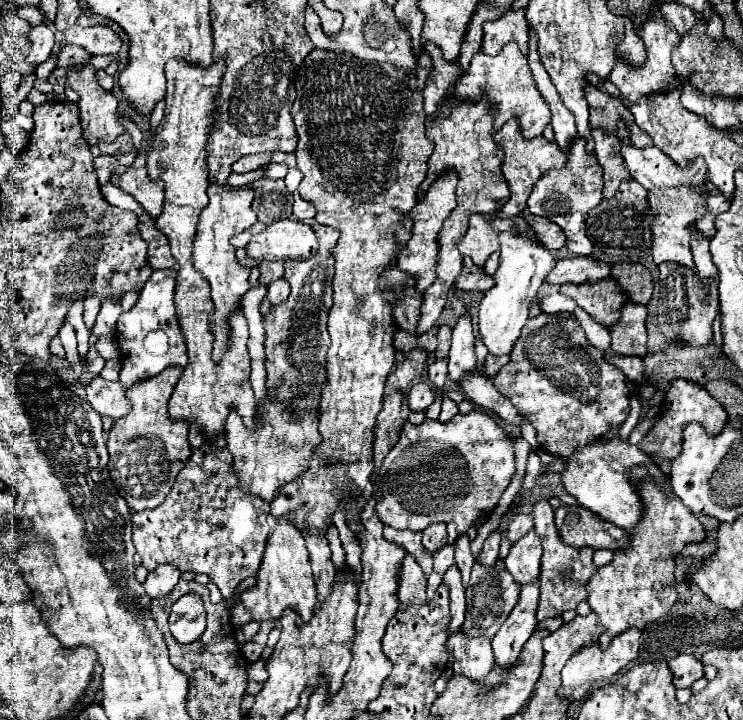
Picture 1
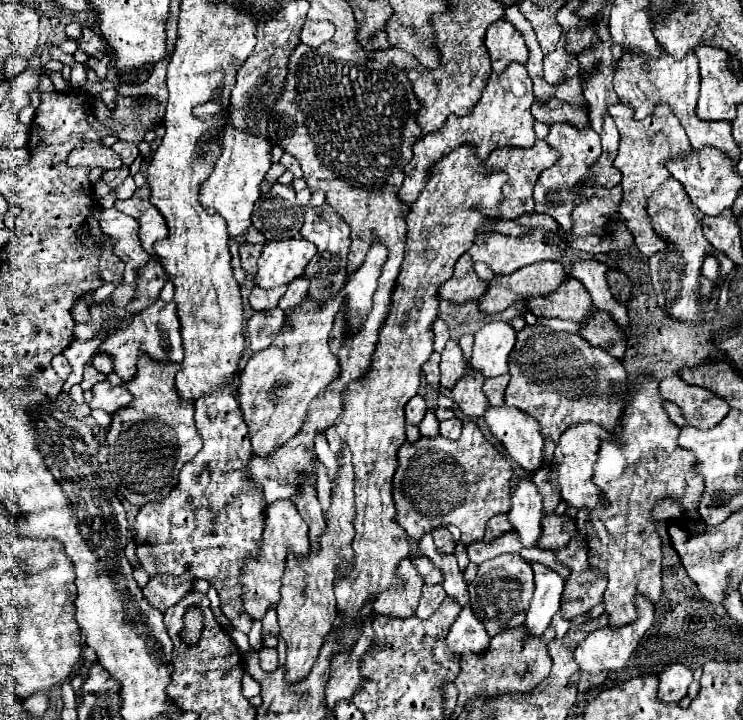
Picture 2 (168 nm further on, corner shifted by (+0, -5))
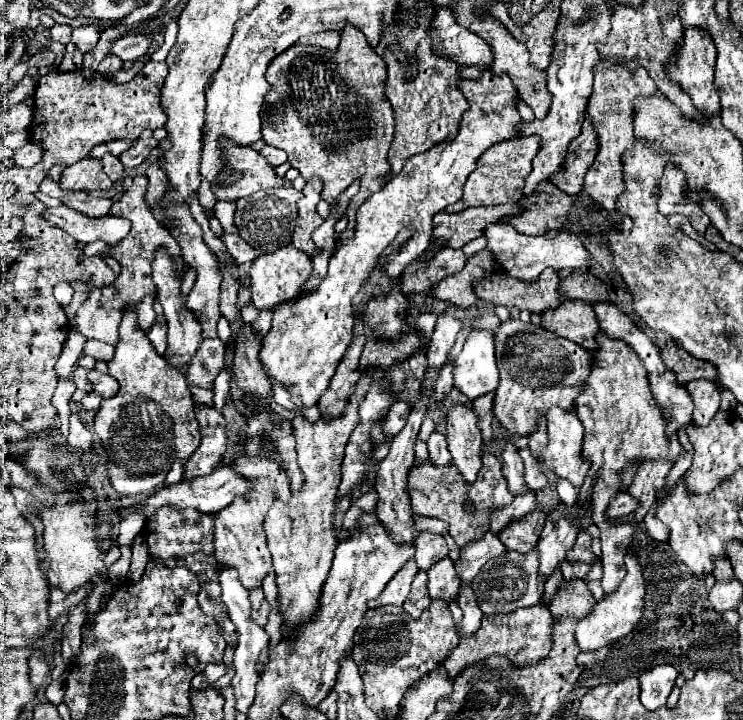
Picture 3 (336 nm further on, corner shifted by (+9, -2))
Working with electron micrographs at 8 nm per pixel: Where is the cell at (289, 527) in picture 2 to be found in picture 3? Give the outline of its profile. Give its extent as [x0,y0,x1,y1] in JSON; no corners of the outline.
[213,431,289,589]

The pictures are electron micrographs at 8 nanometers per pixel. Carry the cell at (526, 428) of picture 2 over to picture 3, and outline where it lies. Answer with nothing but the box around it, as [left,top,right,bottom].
[519,447,547,491]

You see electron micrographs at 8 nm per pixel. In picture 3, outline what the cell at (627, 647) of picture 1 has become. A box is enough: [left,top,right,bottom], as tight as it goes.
[575,553,645,651]

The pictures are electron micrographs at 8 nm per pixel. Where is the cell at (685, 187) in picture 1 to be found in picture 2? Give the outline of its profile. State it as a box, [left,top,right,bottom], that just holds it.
[608,104,692,258]

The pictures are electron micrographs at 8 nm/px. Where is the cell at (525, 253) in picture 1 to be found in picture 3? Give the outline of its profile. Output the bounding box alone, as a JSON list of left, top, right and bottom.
[453,331,499,401]

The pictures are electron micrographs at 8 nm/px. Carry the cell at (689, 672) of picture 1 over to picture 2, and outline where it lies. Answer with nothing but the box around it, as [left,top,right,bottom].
[658,664,692,702]

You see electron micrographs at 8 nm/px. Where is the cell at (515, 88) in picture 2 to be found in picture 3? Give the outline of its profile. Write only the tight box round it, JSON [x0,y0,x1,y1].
[259,71,521,407]

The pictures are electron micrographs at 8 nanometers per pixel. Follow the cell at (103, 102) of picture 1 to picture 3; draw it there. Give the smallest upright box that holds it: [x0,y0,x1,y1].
[59,159,113,191]

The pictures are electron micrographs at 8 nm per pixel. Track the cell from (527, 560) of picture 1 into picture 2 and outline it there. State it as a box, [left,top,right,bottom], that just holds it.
[508,480,542,548]

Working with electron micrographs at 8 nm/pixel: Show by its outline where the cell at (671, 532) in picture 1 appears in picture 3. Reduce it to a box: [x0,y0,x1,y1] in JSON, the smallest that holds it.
[575,331,683,593]

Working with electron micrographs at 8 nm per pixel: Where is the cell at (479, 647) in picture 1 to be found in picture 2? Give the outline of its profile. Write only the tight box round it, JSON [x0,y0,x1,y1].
[446,606,490,654]

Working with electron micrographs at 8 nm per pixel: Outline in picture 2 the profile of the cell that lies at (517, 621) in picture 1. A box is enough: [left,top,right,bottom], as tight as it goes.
[524,564,564,634]

